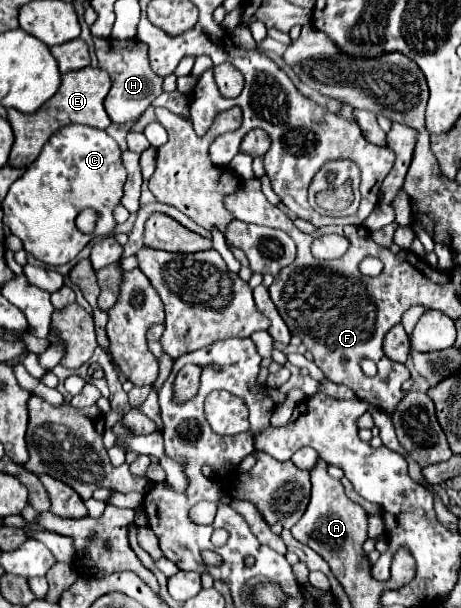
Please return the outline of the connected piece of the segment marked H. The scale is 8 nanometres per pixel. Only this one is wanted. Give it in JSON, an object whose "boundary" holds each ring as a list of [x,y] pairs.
{"boundary":[[[93,37],[95,43],[95,53],[97,53],[97,61],[99,67],[105,69],[111,75],[113,87],[109,91],[109,95],[105,97],[105,111],[111,117],[113,123],[127,123],[137,119],[151,103],[155,97],[159,97],[163,93],[161,83],[163,79],[157,77],[147,61],[147,45],[141,43],[139,39],[99,39]]]}

